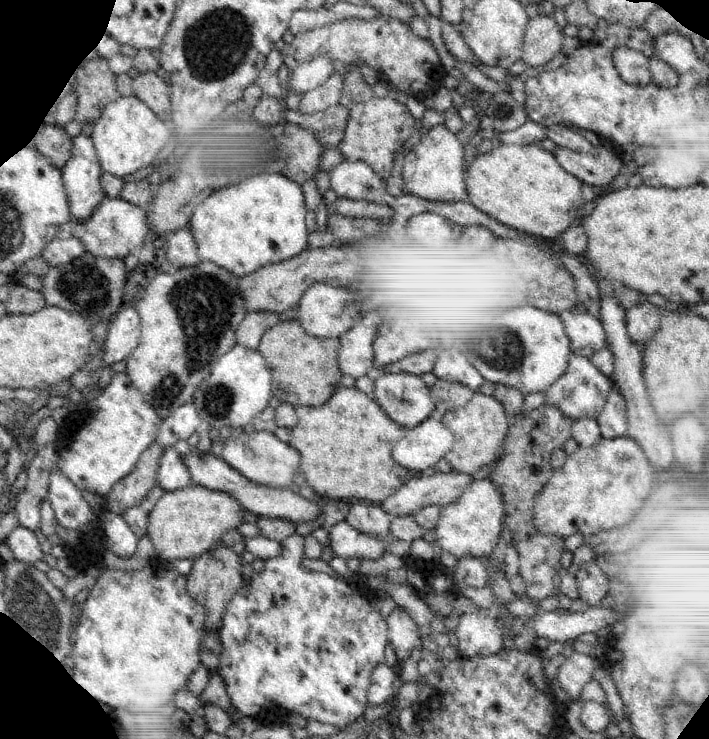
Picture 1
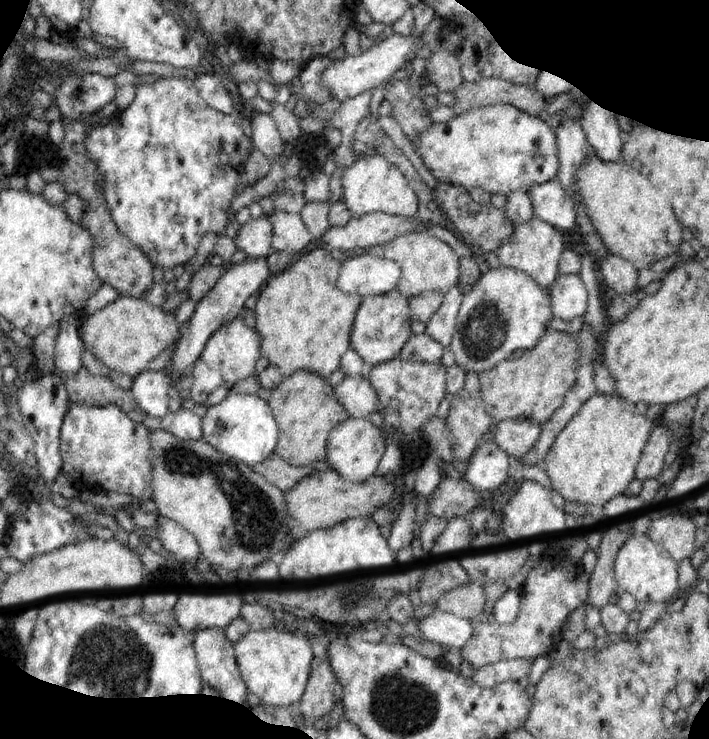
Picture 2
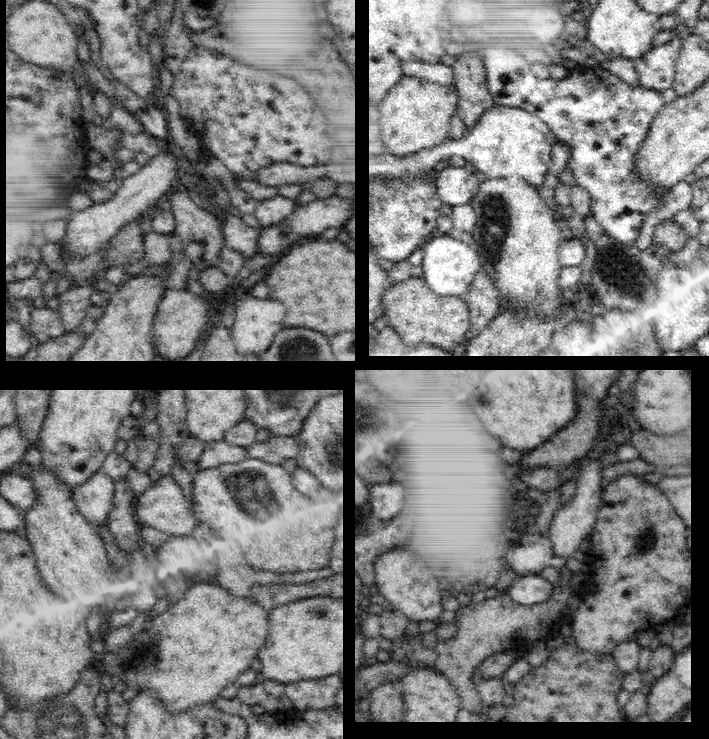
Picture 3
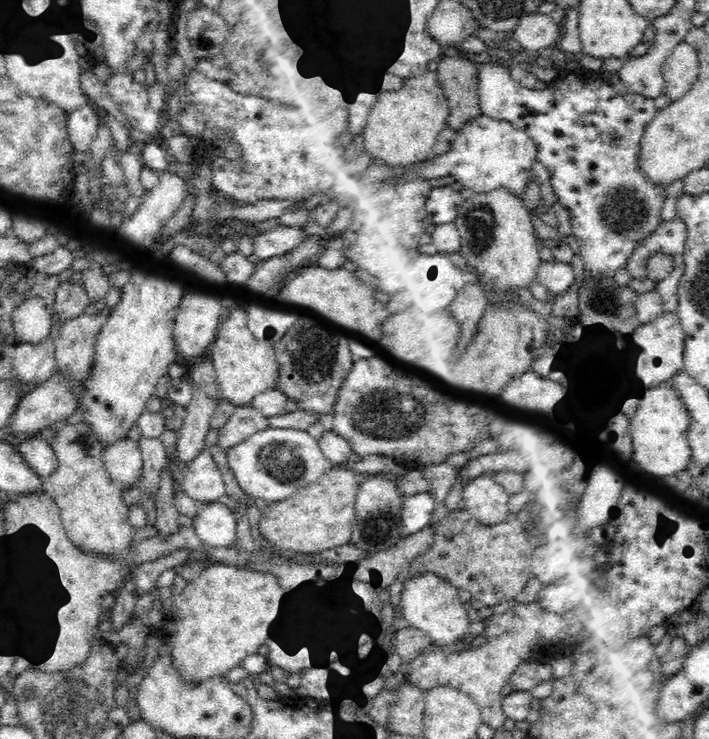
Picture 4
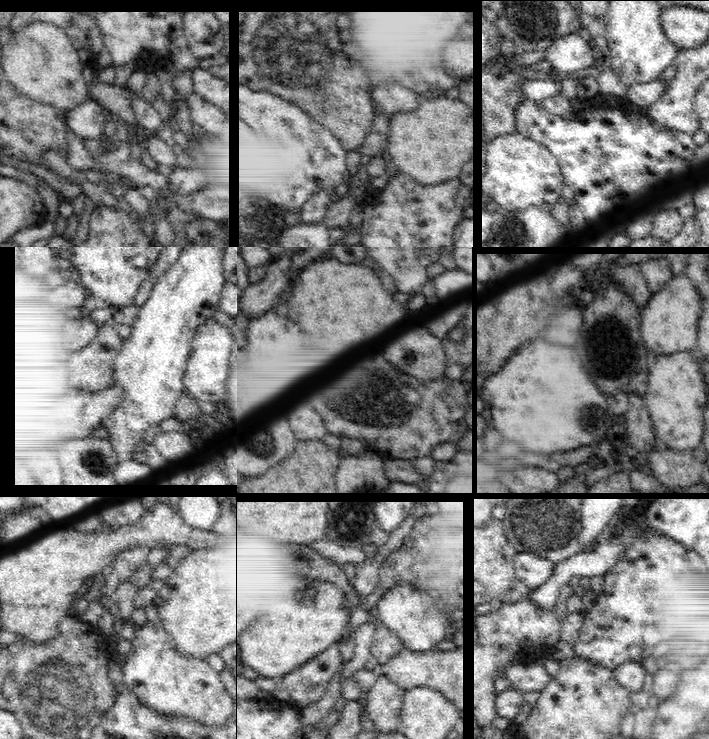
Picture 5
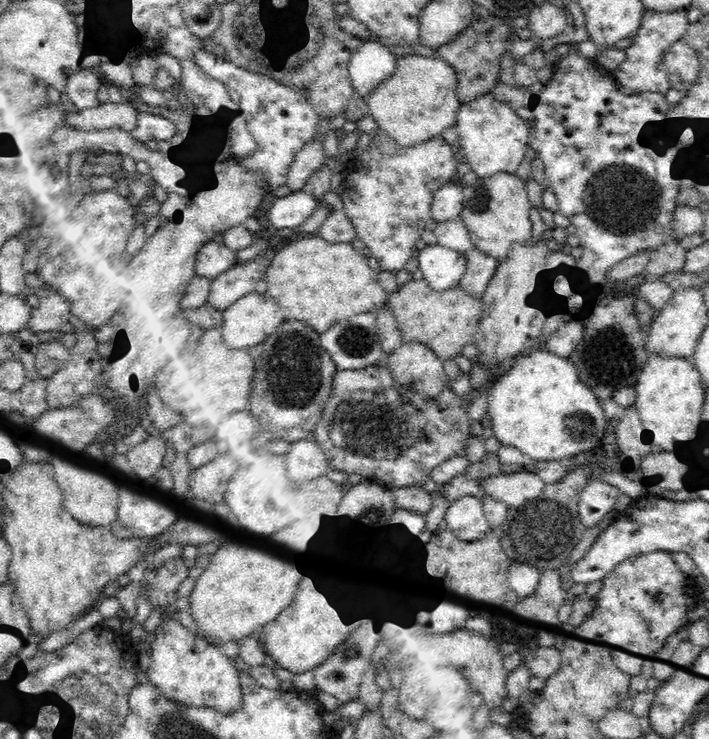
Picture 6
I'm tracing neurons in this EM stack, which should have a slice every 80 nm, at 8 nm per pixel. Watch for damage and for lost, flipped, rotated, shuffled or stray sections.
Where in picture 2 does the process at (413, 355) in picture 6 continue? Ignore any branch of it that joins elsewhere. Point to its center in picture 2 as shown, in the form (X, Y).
(355, 448)

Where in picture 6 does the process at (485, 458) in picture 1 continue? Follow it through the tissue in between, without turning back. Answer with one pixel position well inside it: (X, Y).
(219, 382)

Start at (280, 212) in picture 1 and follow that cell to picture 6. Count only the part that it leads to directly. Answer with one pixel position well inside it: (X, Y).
(542, 407)

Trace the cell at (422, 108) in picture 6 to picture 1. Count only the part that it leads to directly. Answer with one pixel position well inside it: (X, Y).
(184, 523)

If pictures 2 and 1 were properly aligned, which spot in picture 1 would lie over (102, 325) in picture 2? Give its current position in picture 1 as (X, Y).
(164, 545)

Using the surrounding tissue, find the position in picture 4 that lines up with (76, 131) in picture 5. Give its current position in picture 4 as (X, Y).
(72, 134)

